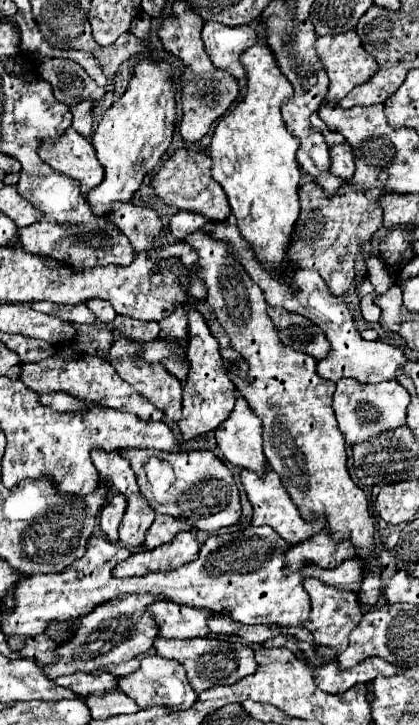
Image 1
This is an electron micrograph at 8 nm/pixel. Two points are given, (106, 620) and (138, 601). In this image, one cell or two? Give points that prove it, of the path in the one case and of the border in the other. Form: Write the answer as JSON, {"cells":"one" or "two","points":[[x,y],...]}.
{"cells":"one","points":[[120,606]]}

